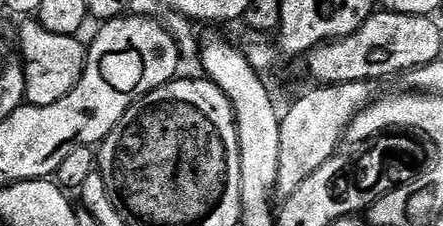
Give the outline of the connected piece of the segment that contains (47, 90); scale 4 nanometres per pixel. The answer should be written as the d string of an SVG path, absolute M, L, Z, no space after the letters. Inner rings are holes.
M27 20L19 30L17 49L23 59L25 72L25 102L28 107L48 106L57 104L81 80L87 67L87 46L79 43L80 40L73 34L58 34L49 32L37 20Z

